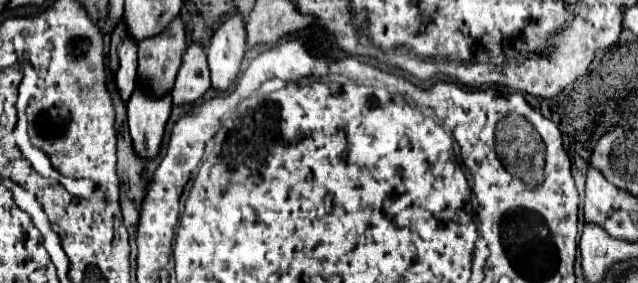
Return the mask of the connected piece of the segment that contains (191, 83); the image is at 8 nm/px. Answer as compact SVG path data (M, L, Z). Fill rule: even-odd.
M199 43L187 47L181 69L173 87L173 105L193 105L209 89L209 67L205 51Z

